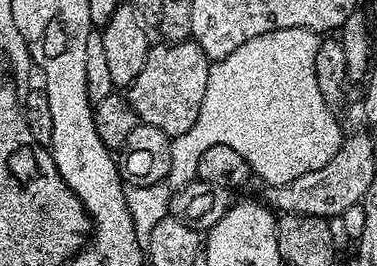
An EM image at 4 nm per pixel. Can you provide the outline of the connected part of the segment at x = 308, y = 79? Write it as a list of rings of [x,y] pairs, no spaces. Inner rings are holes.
[[[275,29],[250,39],[242,47],[238,47],[238,51],[209,68],[202,111],[194,127],[186,135],[171,138],[172,163],[167,179],[157,185],[133,185],[125,188],[126,207],[136,228],[136,237],[141,243],[146,243],[150,239],[150,231],[154,231],[154,227],[158,227],[158,223],[169,216],[172,196],[180,189],[189,188],[191,181],[197,180],[198,159],[202,159],[202,151],[206,151],[206,147],[232,145],[238,155],[248,160],[253,174],[257,178],[261,177],[268,187],[285,185],[300,177],[317,173],[326,167],[326,163],[330,163],[330,159],[340,149],[342,136],[340,137],[340,125],[336,122],[337,114],[328,108],[326,99],[322,99],[322,91],[318,91],[315,63],[320,43],[321,38],[310,29]]]

